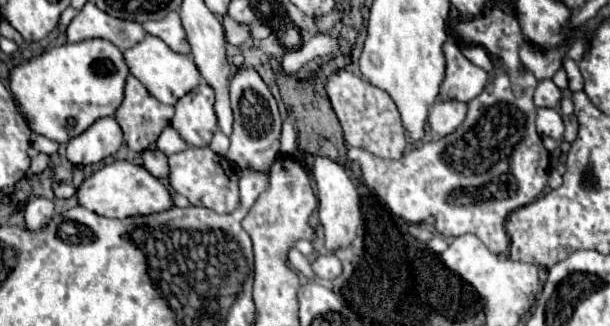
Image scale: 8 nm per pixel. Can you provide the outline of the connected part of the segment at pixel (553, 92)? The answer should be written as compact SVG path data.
M552 80L540 82L534 92L534 106L554 108L558 102L560 102L560 88Z

